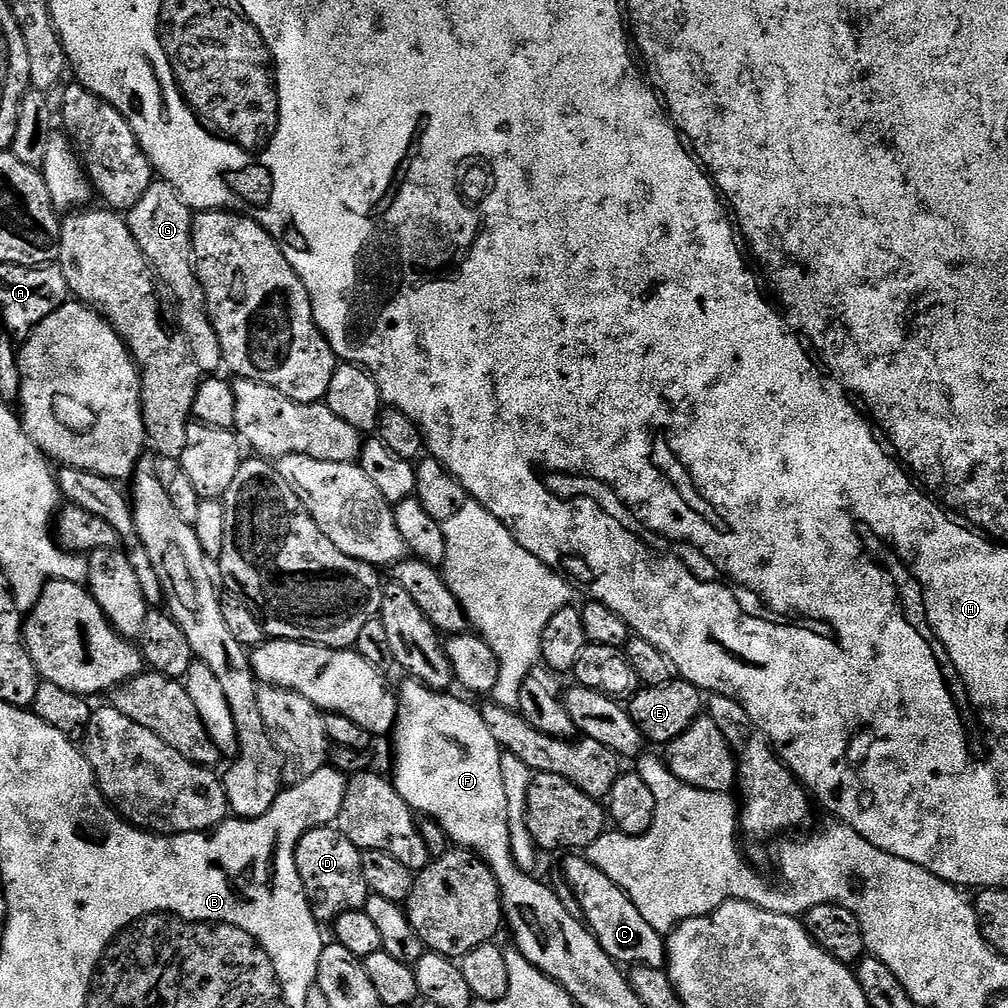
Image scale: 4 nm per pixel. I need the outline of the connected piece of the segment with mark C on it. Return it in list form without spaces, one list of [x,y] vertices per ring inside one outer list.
[[[570,854],[564,862],[566,880],[576,898],[581,902],[582,918],[602,949],[622,966],[663,969],[667,965],[665,937],[656,932],[637,907],[612,879],[590,863],[587,857]]]

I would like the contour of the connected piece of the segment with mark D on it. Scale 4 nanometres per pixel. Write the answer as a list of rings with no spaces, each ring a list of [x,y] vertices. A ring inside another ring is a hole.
[[[336,826],[312,828],[296,847],[298,874],[304,883],[308,901],[317,921],[334,922],[347,912],[359,912],[370,895],[362,874],[362,852]]]

